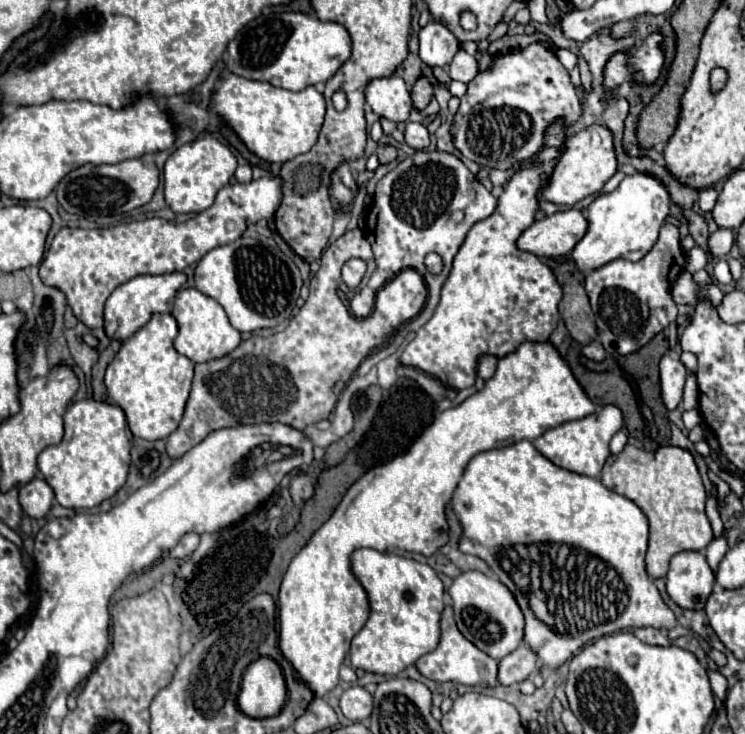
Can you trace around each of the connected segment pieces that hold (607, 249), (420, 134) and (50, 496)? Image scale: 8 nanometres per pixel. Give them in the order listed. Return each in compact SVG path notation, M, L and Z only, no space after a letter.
M634 173L626 175L622 183L606 195L598 195L588 207L588 231L572 251L580 271L592 271L618 257L628 261L640 261L658 241L660 227L670 213L670 193L662 181L654 175Z
M408 123L406 125L406 143L412 149L428 149L430 133L422 123Z
M36 477L26 485L20 485L20 505L26 515L34 519L42 519L48 515L52 501L54 501L54 491L52 487L42 479Z

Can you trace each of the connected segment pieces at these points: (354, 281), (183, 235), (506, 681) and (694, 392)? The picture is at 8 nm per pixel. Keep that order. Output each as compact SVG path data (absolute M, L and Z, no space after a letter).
M350 259L350 261L346 261L344 267L342 267L342 279L344 279L344 283L346 283L350 289L358 287L360 279L364 277L364 273L366 273L366 263L364 263L362 259Z
M260 177L248 183L236 181L222 187L212 207L180 225L152 217L118 225L114 229L62 227L40 263L40 279L44 285L56 287L68 297L68 305L76 319L84 321L90 329L102 329L104 303L118 285L136 275L172 273L198 263L210 249L236 241L244 233L246 225L270 219L278 209L278 201L282 201L282 179Z
M520 645L514 653L500 659L498 681L502 685L512 685L528 679L536 671L536 661L538 657L534 657L534 651L530 649L530 645Z
M692 377L684 385L682 406L685 411L698 406L698 387L696 387L696 379L692 379Z

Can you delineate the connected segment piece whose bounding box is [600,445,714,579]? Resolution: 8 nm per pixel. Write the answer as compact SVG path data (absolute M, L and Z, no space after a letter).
M626 445L618 455L610 455L600 481L616 493L632 499L650 521L650 541L646 553L646 571L652 579L666 577L672 555L680 551L704 551L712 541L712 525L706 517L706 489L688 449L664 445L656 451Z

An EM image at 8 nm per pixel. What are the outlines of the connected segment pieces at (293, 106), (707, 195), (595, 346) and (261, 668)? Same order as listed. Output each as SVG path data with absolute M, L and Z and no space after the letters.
M228 75L214 93L214 103L216 113L238 133L246 147L268 163L286 163L308 153L324 121L324 95L320 95L316 87L292 93L270 83Z
M706 187L698 191L698 205L702 211L712 211L716 199L718 199L718 191L714 187Z
M598 339L590 341L590 345L584 345L582 347L582 353L588 357L588 359L594 359L594 361L602 361L604 359L604 349L600 345Z
M260 657L250 663L238 695L242 713L250 717L274 717L286 703L286 683L278 663L270 657Z

